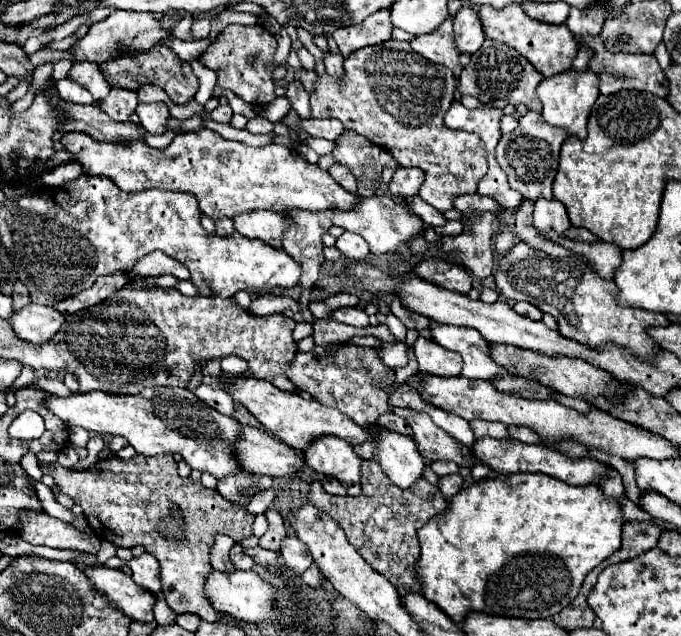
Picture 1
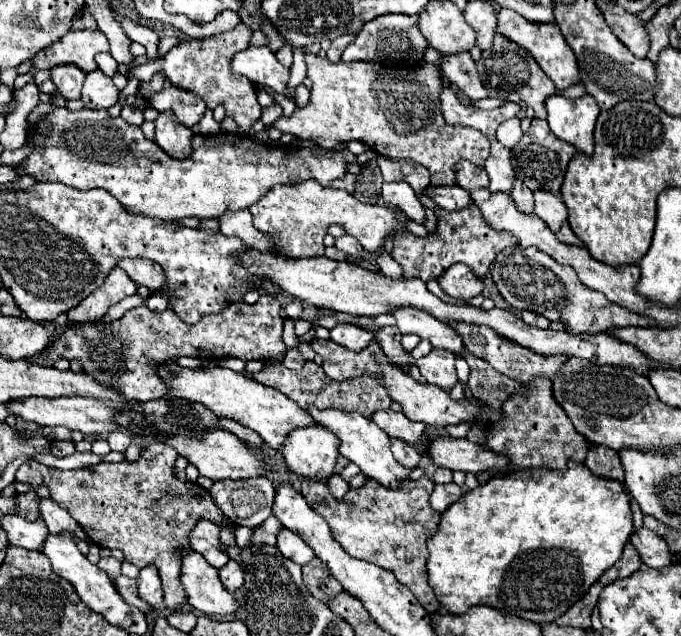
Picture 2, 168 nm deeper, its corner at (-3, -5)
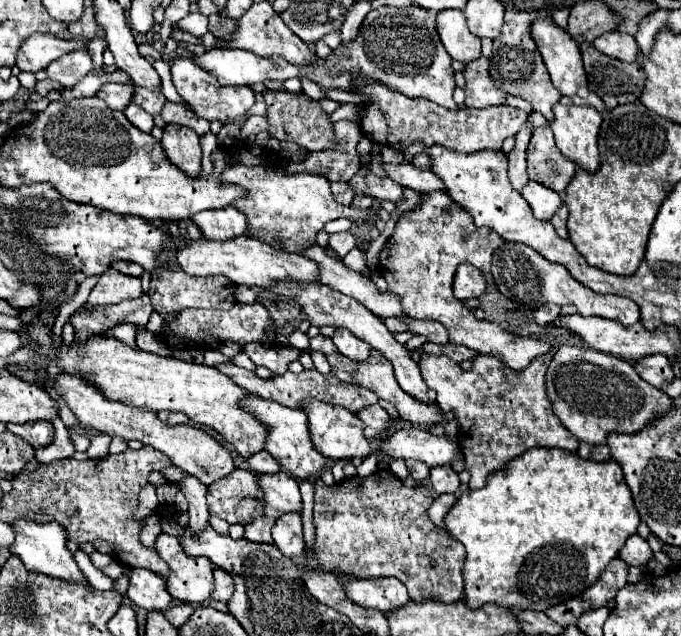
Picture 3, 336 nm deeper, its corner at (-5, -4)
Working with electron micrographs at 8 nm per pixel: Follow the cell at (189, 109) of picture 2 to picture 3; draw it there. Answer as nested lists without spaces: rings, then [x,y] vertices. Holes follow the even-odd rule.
[[[166,102],[162,108],[162,118],[166,124],[180,124],[180,126],[188,126],[192,128],[198,136],[210,132],[210,122],[202,120],[200,116],[196,116],[188,106],[184,104],[176,104],[176,102]]]

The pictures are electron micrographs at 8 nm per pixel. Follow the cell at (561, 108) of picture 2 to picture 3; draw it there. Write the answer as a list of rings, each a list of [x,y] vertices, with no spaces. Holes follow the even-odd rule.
[[[556,104],[554,106],[554,116],[556,118],[550,126],[552,126],[556,146],[560,148],[560,152],[564,156],[568,156],[570,160],[574,160],[580,168],[584,168],[588,172],[594,172],[600,166],[600,154],[598,154],[596,140],[598,140],[602,114],[592,106],[574,106],[574,104],[572,106],[562,106],[562,104]]]

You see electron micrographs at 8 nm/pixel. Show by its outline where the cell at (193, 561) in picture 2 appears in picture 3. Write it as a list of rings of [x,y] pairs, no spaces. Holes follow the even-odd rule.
[[[160,534],[154,548],[170,566],[166,588],[172,598],[184,604],[202,604],[212,596],[214,578],[212,566],[206,558],[186,556],[186,552],[182,552],[180,540],[170,534]]]

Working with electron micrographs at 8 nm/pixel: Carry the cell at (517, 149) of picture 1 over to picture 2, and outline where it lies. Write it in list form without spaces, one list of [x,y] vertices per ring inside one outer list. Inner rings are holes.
[[[534,119],[530,129],[522,135],[522,139],[514,145],[512,149],[512,165],[514,165],[514,173],[516,177],[520,177],[524,181],[524,185],[528,185],[528,189],[536,191],[536,189],[544,189],[550,193],[560,195],[560,185],[564,181],[564,173],[566,167],[570,163],[570,159],[574,157],[576,147],[568,145],[564,141],[560,141],[554,133],[550,133],[548,121],[544,119]]]

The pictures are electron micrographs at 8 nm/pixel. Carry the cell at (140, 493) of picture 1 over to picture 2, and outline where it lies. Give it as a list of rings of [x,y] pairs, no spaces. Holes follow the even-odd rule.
[[[152,443],[142,449],[140,459],[130,463],[130,461],[120,461],[120,463],[98,463],[82,469],[72,469],[72,471],[62,471],[62,469],[52,469],[44,467],[36,461],[26,461],[18,471],[16,471],[16,481],[28,483],[30,491],[16,495],[16,515],[24,517],[26,521],[36,521],[40,515],[40,497],[36,497],[36,491],[40,485],[46,483],[50,491],[50,499],[58,503],[62,509],[66,509],[76,523],[86,531],[88,539],[96,543],[98,547],[106,549],[120,549],[124,553],[124,561],[136,565],[136,567],[146,567],[146,565],[156,565],[162,585],[164,585],[164,601],[166,607],[172,611],[182,611],[188,609],[184,591],[180,589],[180,555],[176,553],[176,547],[190,547],[188,545],[188,533],[196,527],[196,519],[208,517],[212,523],[220,527],[230,527],[232,531],[236,525],[232,525],[220,509],[216,509],[210,493],[202,489],[196,483],[190,481],[178,481],[178,477],[172,471],[172,461],[176,461],[176,451],[170,445],[164,443]]]

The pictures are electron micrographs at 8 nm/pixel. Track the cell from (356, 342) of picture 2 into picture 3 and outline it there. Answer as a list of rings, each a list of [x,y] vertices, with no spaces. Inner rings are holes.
[[[338,328],[336,334],[332,336],[332,340],[336,342],[338,350],[340,350],[344,356],[348,356],[348,358],[352,358],[352,360],[356,360],[356,362],[364,362],[364,360],[370,356],[370,350],[372,350],[370,344],[358,340],[352,332],[346,332],[344,328]]]

